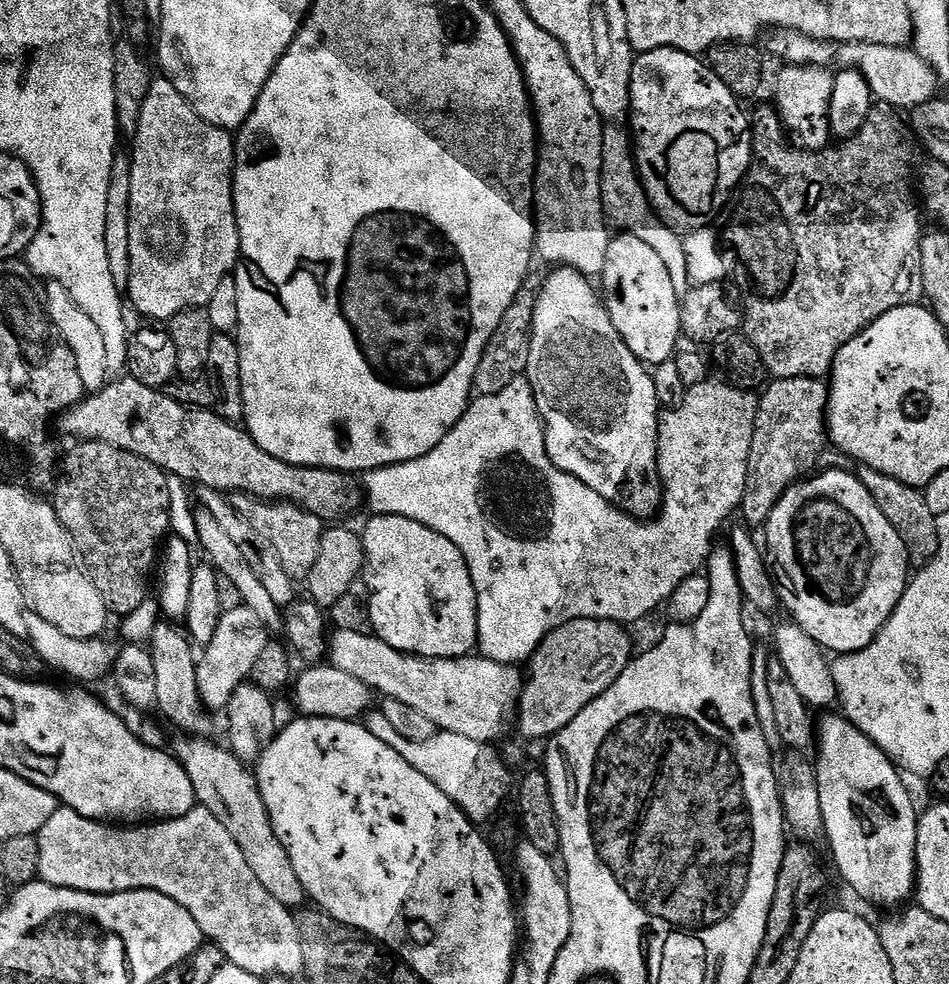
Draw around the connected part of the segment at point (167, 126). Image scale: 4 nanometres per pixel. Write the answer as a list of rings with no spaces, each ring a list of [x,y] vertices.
[[[163,78],[153,79],[142,102],[134,143],[130,151],[130,272],[126,296],[142,315],[156,320],[152,322],[168,322],[188,308],[207,309],[210,298],[222,286],[222,278],[230,275],[240,260],[240,235],[232,197],[236,146],[229,129],[203,120],[188,105],[188,99]]]

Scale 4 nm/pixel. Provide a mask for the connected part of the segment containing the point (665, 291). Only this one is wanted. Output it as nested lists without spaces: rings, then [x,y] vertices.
[[[613,235],[606,250],[602,283],[602,299],[614,322],[614,330],[618,330],[634,358],[646,366],[673,359],[678,351],[676,343],[682,340],[682,300],[676,296],[674,282],[657,251],[634,235]]]

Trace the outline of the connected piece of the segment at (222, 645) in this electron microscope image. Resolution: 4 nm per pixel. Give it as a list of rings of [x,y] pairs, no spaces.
[[[245,606],[224,612],[218,622],[214,638],[203,649],[197,668],[198,694],[201,701],[209,710],[227,709],[234,690],[249,679],[254,662],[260,657],[270,641],[270,633],[254,610]]]

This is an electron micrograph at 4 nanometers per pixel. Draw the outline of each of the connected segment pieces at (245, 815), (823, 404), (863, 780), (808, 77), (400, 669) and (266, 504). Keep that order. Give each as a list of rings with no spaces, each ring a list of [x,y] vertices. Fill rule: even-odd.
[[[180,736],[172,746],[173,756],[190,778],[197,803],[214,814],[229,831],[258,882],[282,905],[293,910],[301,909],[308,900],[304,887],[291,865],[286,848],[274,832],[255,773],[231,749],[212,742],[200,737]]]
[[[814,378],[773,379],[771,383],[759,397],[745,496],[738,509],[739,515],[744,515],[743,523],[748,526],[763,526],[782,494],[815,473],[812,471],[824,452],[824,444],[829,443],[826,423],[829,385],[823,379]]]
[[[824,714],[818,720],[818,739],[814,744],[814,767],[818,797],[821,798],[823,835],[828,838],[832,860],[840,876],[872,904],[900,904],[911,901],[916,887],[916,821],[918,807],[912,801],[901,769],[869,736],[862,734],[847,716]]]
[[[784,66],[781,69],[776,76],[774,107],[780,113],[784,131],[795,147],[820,152],[829,147],[833,139],[829,118],[835,75],[824,66]]]
[[[336,630],[331,633],[330,639],[327,641],[327,659],[338,670],[343,670],[345,674],[351,674],[352,677],[358,678],[358,682],[362,682],[367,688],[372,689],[373,693],[380,695],[381,692],[381,697],[403,702],[406,706],[418,710],[418,714],[423,714],[425,718],[430,718],[430,722],[437,730],[449,732],[450,734],[463,734],[464,737],[474,738],[474,742],[482,742],[483,744],[496,742],[496,739],[507,730],[508,723],[511,720],[513,723],[520,707],[520,695],[524,693],[524,681],[526,679],[525,673],[520,673],[521,669],[517,665],[487,660],[485,656],[479,654],[469,654],[458,658],[422,658],[414,654],[406,654],[402,650],[394,650],[394,646],[382,642],[375,634],[354,634],[354,630]]]
[[[246,492],[231,493],[230,499],[233,510],[245,516],[250,526],[254,526],[254,529],[271,541],[271,545],[278,550],[278,556],[286,574],[293,578],[299,578],[299,576],[307,578],[310,570],[314,570],[314,562],[318,559],[318,546],[322,546],[325,521],[296,504],[257,500],[255,496],[250,496]]]

